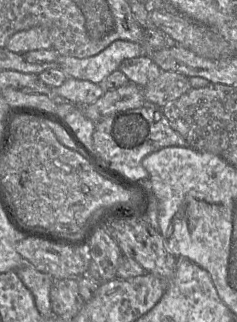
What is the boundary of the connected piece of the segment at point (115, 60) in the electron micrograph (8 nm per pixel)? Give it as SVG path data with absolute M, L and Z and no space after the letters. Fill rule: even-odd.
M116 40L95 56L75 58L59 55L56 62L67 77L103 86L103 81L107 76L118 70L125 59L141 55L143 55L141 44L128 40Z

